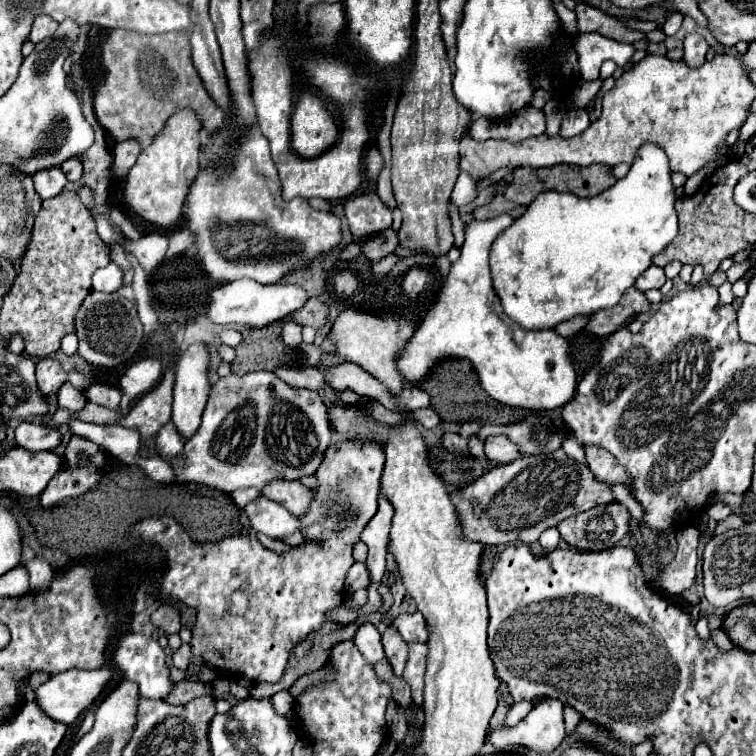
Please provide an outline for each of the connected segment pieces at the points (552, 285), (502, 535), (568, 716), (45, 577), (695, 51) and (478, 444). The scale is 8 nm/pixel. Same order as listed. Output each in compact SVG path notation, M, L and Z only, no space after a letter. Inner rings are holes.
M646 142L644 146L638 148L636 152L636 158L628 170L628 174L618 180L614 186L610 186L608 190L604 190L602 194L594 196L594 198L576 198L574 194L556 194L556 192L544 192L540 194L524 212L522 218L514 220L514 224L504 230L496 242L492 244L492 250L490 250L490 266L492 266L492 278L494 278L494 288L496 288L496 294L498 298L502 300L502 306L504 306L504 312L514 320L518 322L524 330L542 330L542 328L554 328L556 324L560 324L562 320L568 320L576 314L592 314L596 310L604 310L604 308L612 308L620 302L622 294L634 286L636 278L652 264L652 258L656 254L660 254L678 234L678 216L676 216L676 208L674 208L674 202L676 202L676 188L672 184L672 178L670 178L670 166L668 166L668 156L664 154L664 150L660 150L656 146L656 142Z
M564 450L526 456L506 466L494 466L476 482L454 492L450 498L460 514L464 538L482 542L486 546L532 544L538 542L546 528L558 526L568 516L590 510L598 504L618 502L610 488L594 478L588 466L568 458ZM474 502L484 506L480 518L476 518L472 512Z
M564 706L564 723L566 728L566 733L568 735L572 734L582 719L582 716L579 712L574 712L572 708L568 708L568 706Z
M32 558L24 564L30 572L30 592L34 590L42 590L44 586L48 586L48 582L52 580L54 576L54 570L52 566L44 560L44 558Z
M692 32L686 36L684 40L684 62L690 68L700 68L700 64L706 62L706 52L708 52L708 42L704 40L704 36Z
M470 436L470 438L468 438L468 444L470 444L470 452L472 452L472 456L480 458L480 462L488 460L486 454L484 454L484 442L482 442L482 440L478 440L476 436Z

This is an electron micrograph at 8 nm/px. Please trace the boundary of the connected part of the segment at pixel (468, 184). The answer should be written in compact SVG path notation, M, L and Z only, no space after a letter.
M460 172L460 178L458 178L458 182L454 186L454 192L452 192L452 204L460 208L460 206L466 206L466 204L474 202L474 198L478 196L476 186L478 186L476 178Z

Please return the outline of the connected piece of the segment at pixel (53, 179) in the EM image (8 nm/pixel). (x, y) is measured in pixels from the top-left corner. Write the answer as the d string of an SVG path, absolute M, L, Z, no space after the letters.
M52 166L48 170L40 170L32 178L34 178L34 188L36 188L36 192L40 194L42 200L58 196L62 192L64 184L66 184L66 176L60 170L60 166Z

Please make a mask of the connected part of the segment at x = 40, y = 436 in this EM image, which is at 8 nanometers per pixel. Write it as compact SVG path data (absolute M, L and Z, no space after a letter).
M22 422L16 428L16 442L24 450L40 452L40 450L54 450L62 442L62 434L58 428L46 426L46 424L32 424Z

